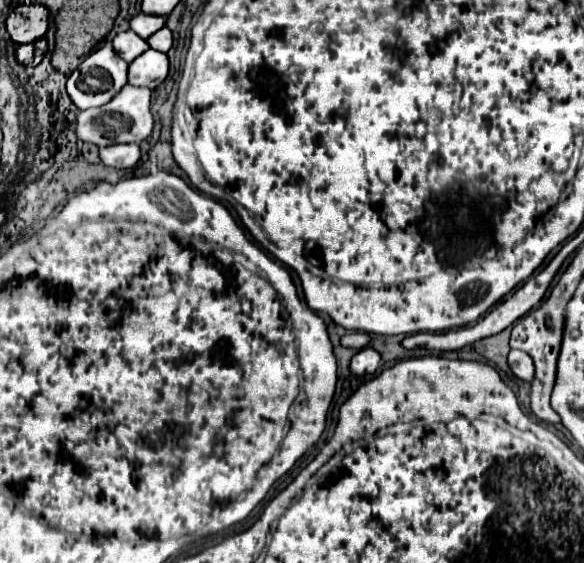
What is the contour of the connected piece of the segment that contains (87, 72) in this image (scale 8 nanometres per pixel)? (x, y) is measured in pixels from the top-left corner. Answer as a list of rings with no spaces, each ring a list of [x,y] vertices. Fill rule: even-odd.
[[[106,42],[102,48],[98,48],[96,52],[92,52],[68,78],[66,90],[68,96],[72,98],[72,102],[80,108],[80,110],[88,110],[94,106],[102,106],[108,104],[126,84],[128,84],[128,64],[114,52],[112,44]]]

